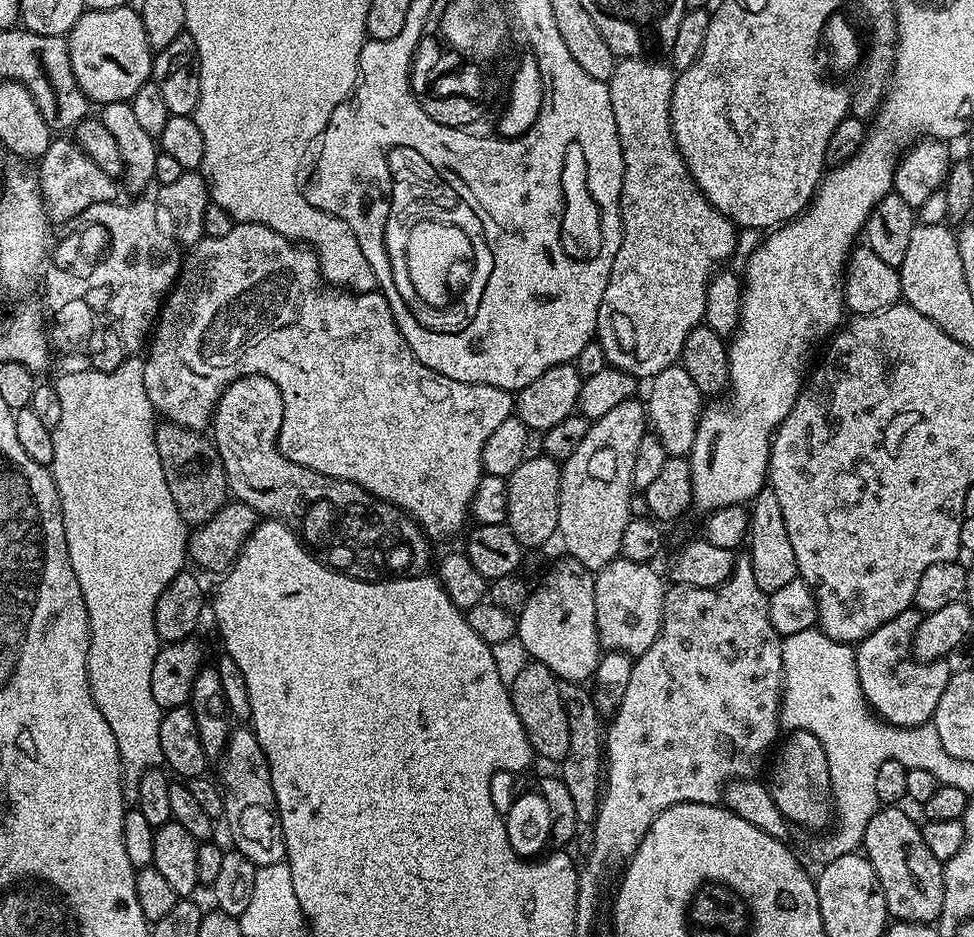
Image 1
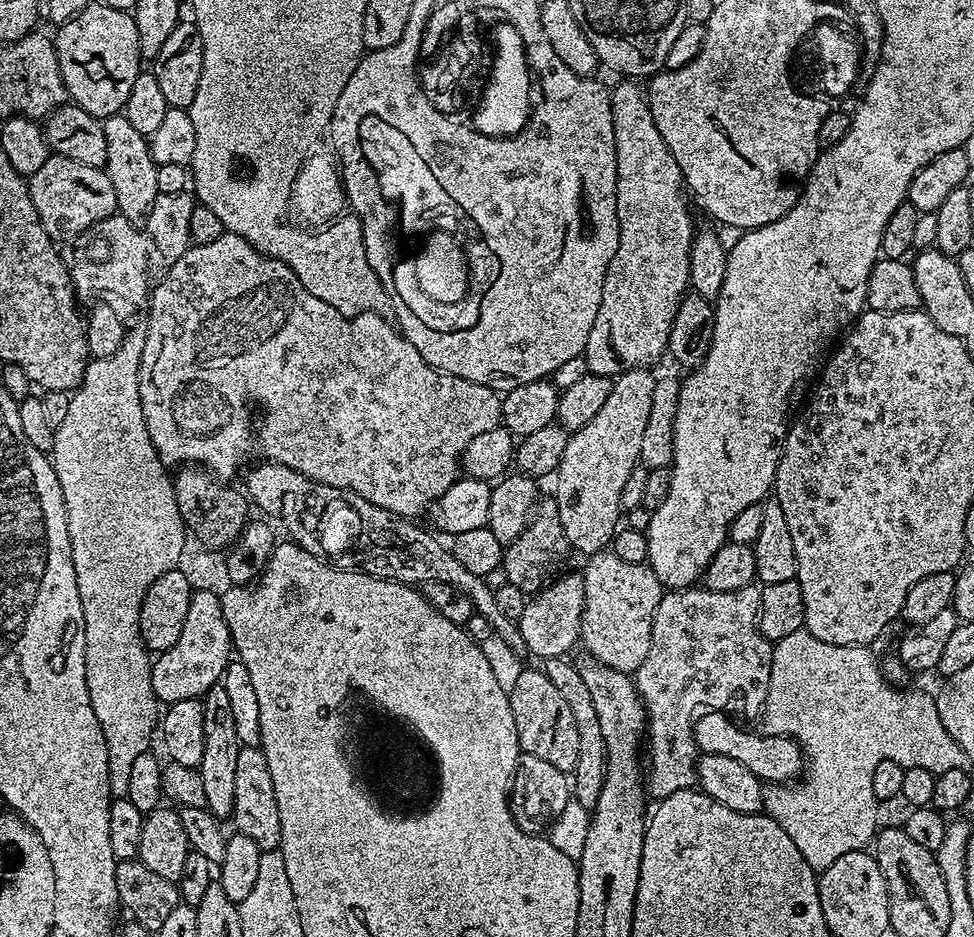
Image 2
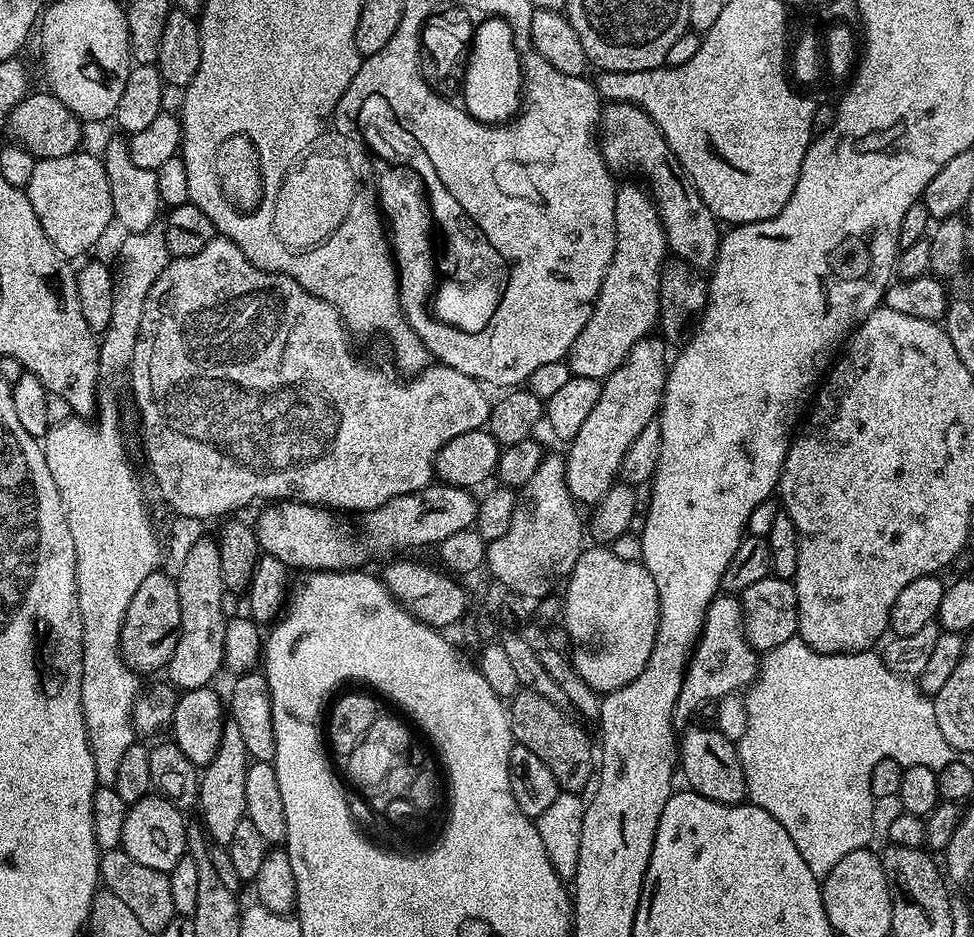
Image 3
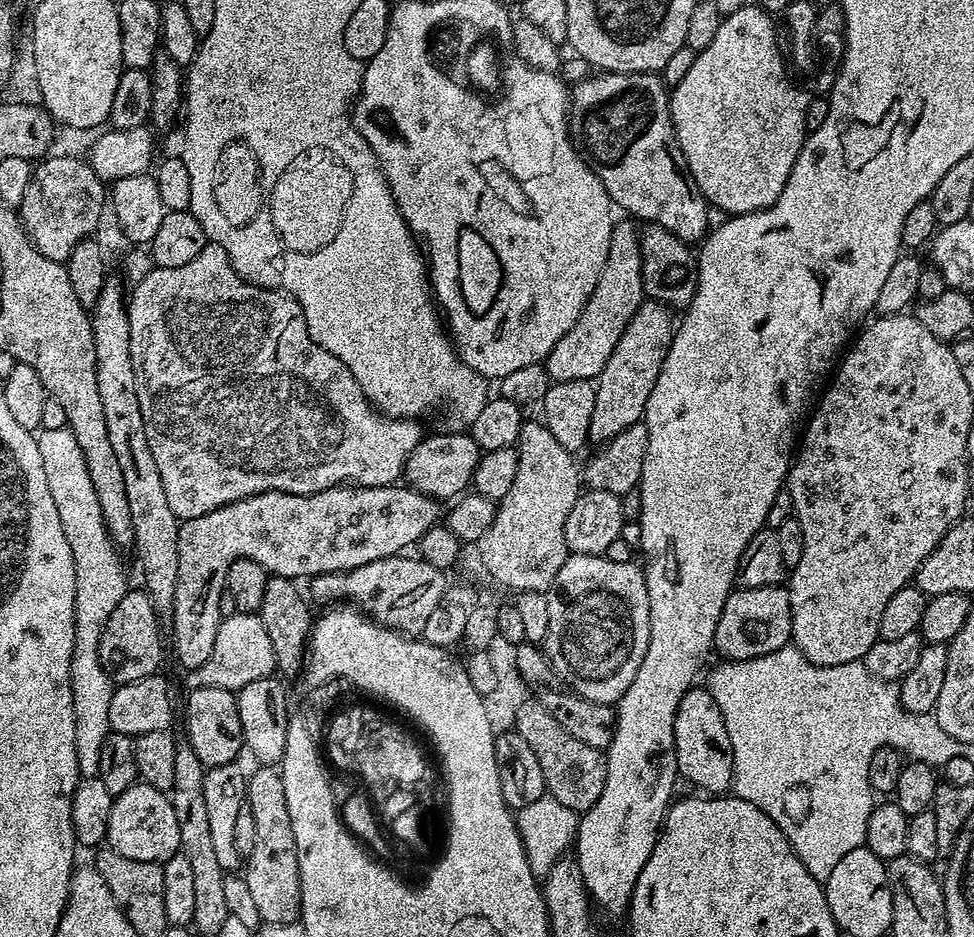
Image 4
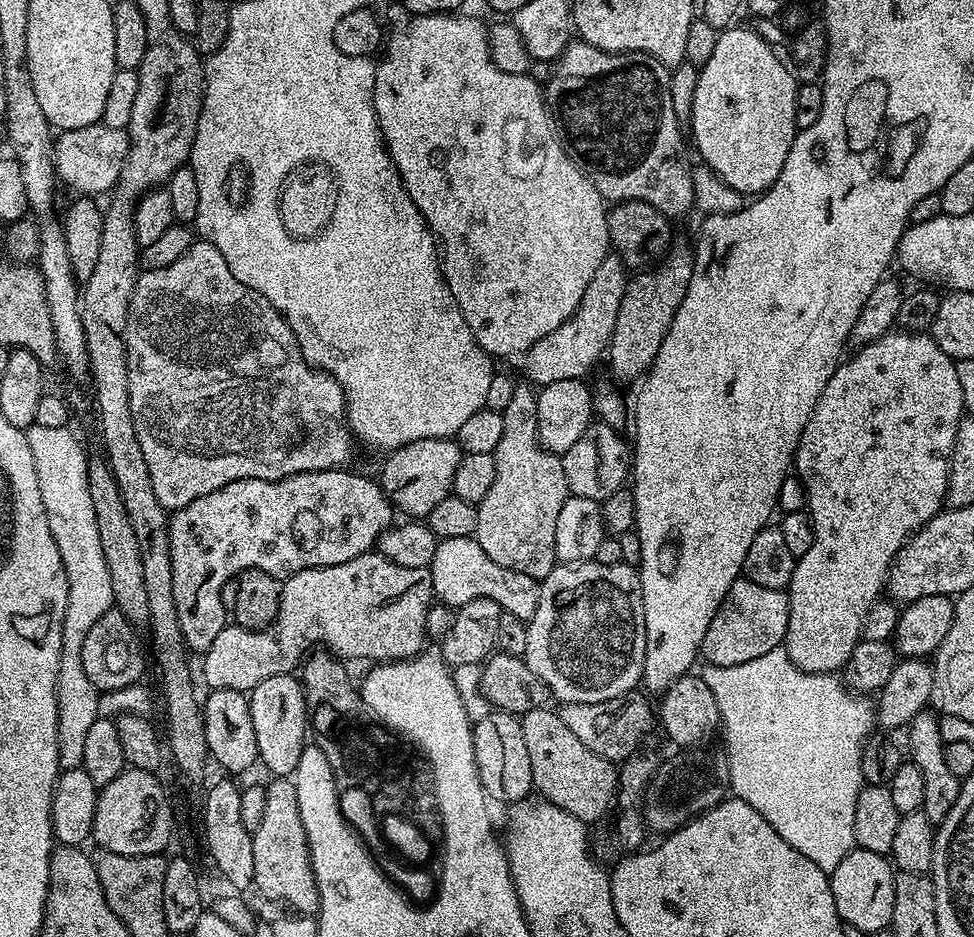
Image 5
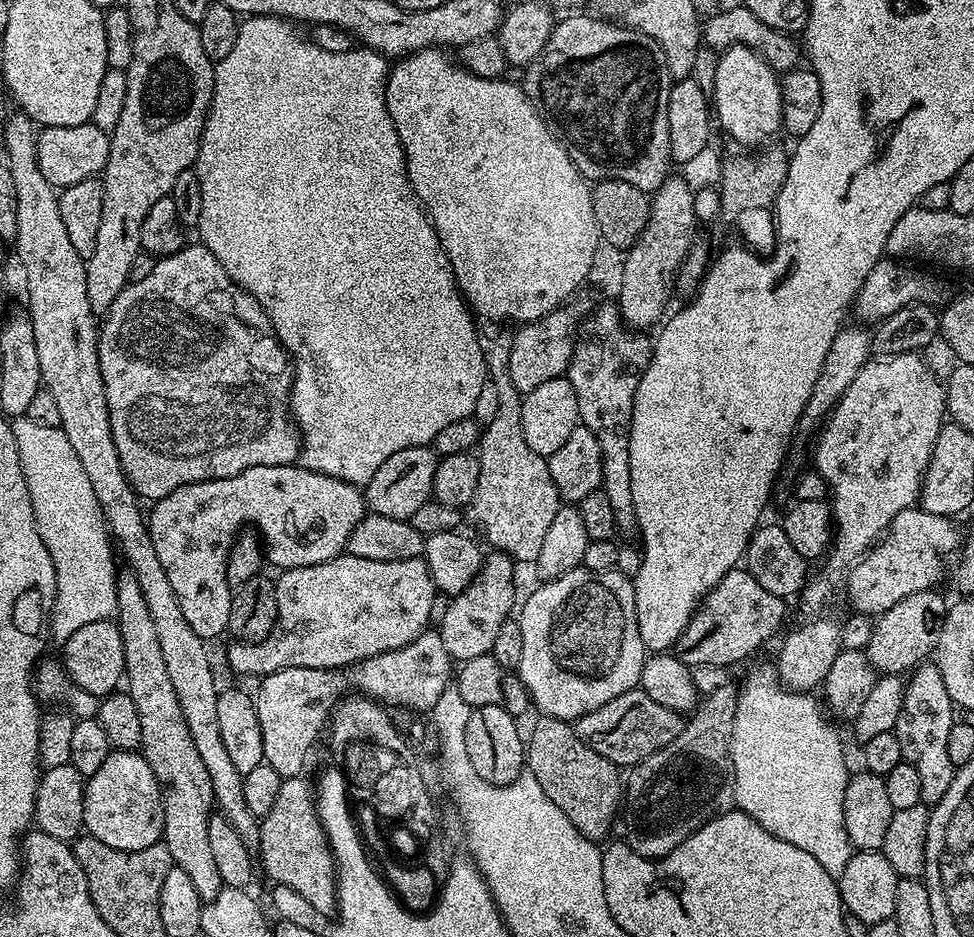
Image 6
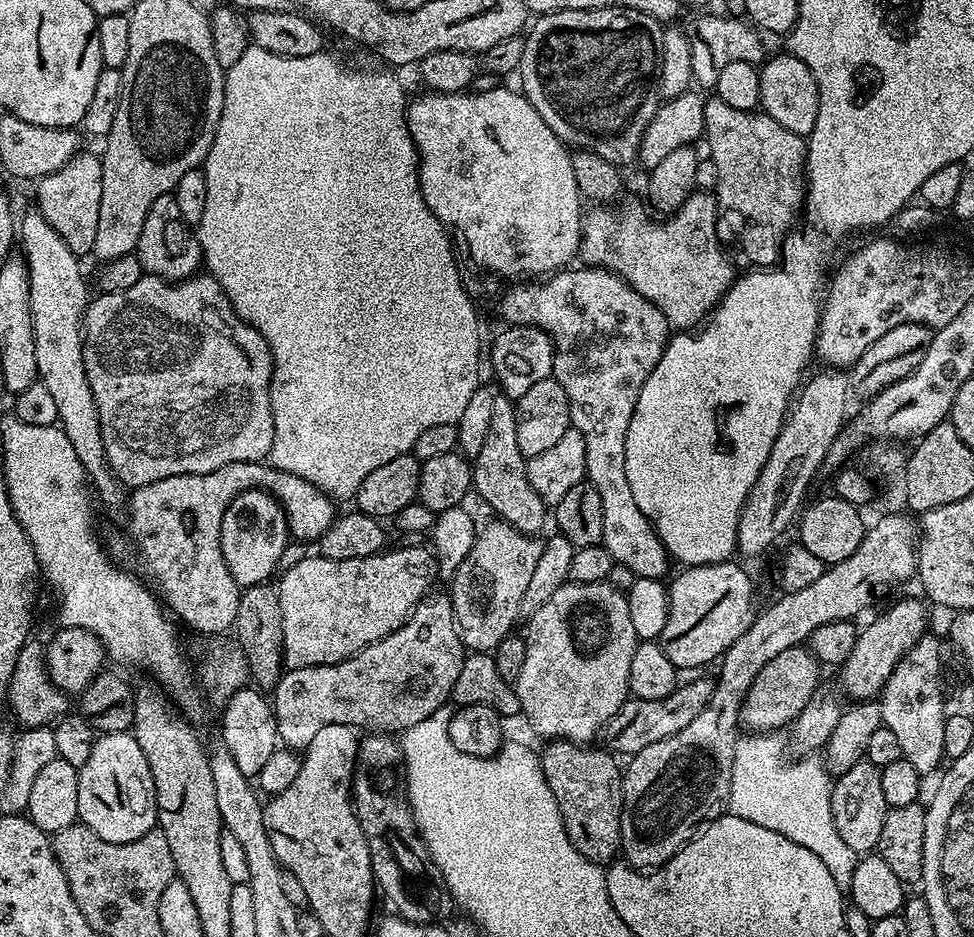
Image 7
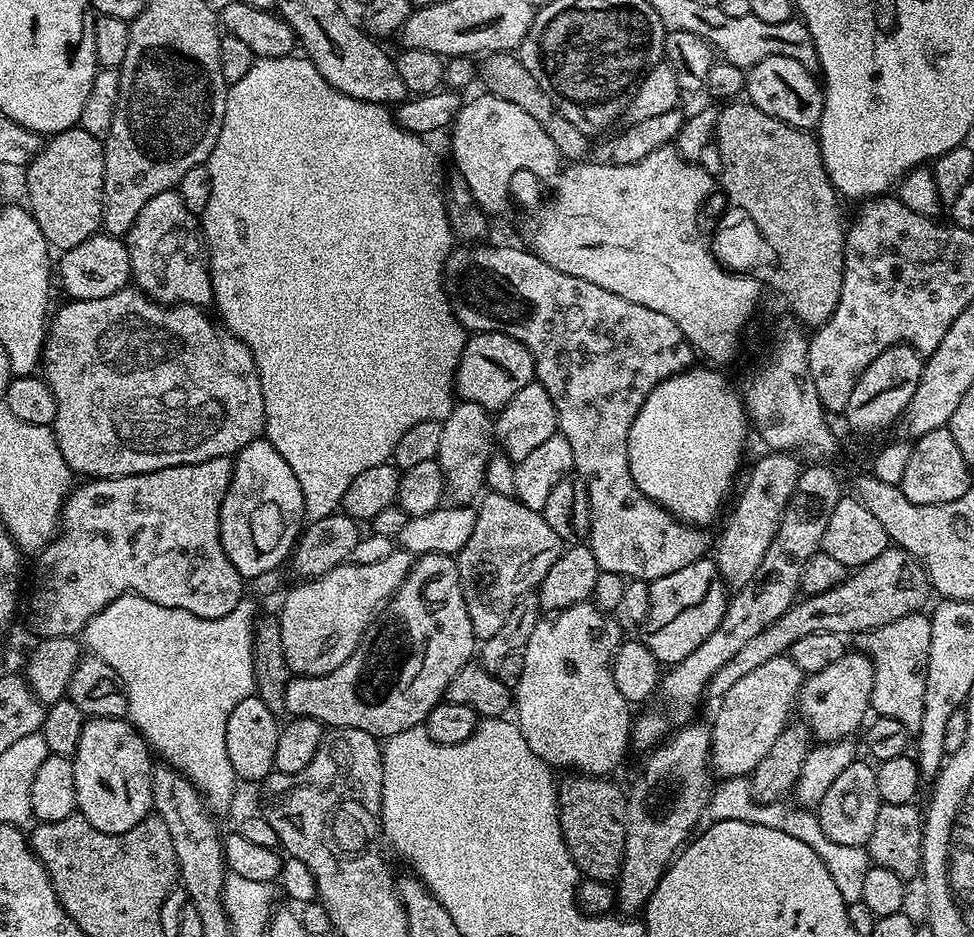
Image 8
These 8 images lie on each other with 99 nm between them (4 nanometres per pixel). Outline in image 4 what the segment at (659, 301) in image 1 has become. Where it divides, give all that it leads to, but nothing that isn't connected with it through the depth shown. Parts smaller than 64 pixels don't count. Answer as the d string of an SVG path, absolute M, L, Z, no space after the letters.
M620 219L612 225L610 246L602 266L602 274L594 286L594 294L590 294L578 322L570 326L570 330L566 330L562 338L558 338L554 350L550 350L548 359L543 363L549 381L595 381L606 366L610 354L614 354L614 346L618 346L618 338L622 338L630 318L634 318L638 306L646 299L642 282L640 232L631 219Z

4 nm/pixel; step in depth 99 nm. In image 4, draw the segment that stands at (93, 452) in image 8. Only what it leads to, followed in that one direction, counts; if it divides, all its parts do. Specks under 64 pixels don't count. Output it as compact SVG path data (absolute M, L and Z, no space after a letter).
M209 242L202 254L186 262L186 266L153 267L146 278L135 281L133 288L136 289L133 292L131 289L127 306L130 354L138 386L138 406L142 406L142 423L146 425L146 442L150 442L150 454L154 454L154 463L158 466L158 475L162 477L162 487L166 489L170 510L174 510L177 520L183 522L190 518L202 518L202 514L210 514L210 510L221 508L223 504L238 502L242 498L263 492L305 496L341 486L386 486L397 483L403 477L406 462L422 439L419 423L416 420L396 420L376 411L366 394L362 394L362 386L358 386L354 374L350 374L350 370L346 370L346 366L338 362L334 354L322 350L322 346L310 338L302 306L298 306L295 298L275 288L259 288L248 284L234 270L222 246Z

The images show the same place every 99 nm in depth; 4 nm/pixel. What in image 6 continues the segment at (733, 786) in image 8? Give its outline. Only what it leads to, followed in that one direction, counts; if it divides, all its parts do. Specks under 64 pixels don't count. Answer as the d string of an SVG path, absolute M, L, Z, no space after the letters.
M775 663L760 664L749 670L744 685L739 685L736 693L732 731L732 761L736 783L734 804L739 811L754 818L758 826L782 838L782 842L790 842L790 846L806 850L806 854L813 856L822 865L826 874L838 878L842 870L846 870L846 862L850 862L854 851L843 820L843 799L846 798L850 769L844 761L844 744L836 733L837 725L826 715L821 701L817 697L816 701L814 697L806 692L786 690L776 674Z

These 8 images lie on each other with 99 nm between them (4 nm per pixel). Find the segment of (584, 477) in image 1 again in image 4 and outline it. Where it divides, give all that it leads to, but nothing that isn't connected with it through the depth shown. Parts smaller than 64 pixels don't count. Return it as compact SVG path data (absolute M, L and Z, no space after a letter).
M648 298L638 306L634 318L630 318L622 338L618 338L618 346L614 346L614 354L610 354L606 366L594 381L594 418L590 418L588 435L593 445L599 446L610 441L630 426L643 421L650 390L654 390L654 382L658 382L658 374L662 374L662 362L666 362L666 354L670 350L674 331L671 315L673 313L667 304Z

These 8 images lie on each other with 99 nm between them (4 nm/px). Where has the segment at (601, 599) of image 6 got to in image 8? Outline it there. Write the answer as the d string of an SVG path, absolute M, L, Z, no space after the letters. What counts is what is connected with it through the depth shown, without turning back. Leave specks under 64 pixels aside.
M591 602L572 604L539 620L534 626L534 634L530 634L530 642L522 649L524 665L522 682L514 689L514 720L520 725L526 746L553 769L568 768L564 770L608 778L623 762L624 751L630 748L634 712L614 682L612 653L622 643L622 635L612 619L609 613Z

